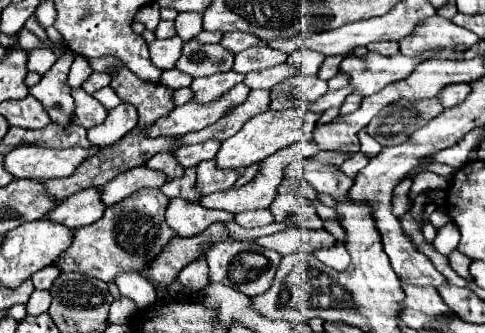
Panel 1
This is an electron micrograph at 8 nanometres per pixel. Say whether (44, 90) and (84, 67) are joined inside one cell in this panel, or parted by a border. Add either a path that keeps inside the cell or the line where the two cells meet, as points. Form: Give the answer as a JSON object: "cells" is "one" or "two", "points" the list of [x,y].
{"cells":"two","points":[[71,88],[71,86],[68,84],[68,76],[71,70],[72,62],[75,60],[75,55]]}

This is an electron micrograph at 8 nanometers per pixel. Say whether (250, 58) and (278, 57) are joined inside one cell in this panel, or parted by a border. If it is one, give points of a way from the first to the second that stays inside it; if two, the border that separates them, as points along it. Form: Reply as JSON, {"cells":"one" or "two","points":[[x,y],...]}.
{"cells":"one","points":[[264,56]]}

